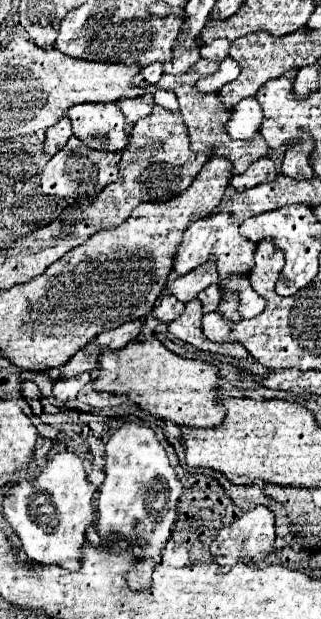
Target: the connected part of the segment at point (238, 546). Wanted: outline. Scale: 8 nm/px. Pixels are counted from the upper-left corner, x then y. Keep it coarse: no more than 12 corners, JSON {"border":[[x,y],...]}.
{"border":[[265,506],[245,512],[211,542],[213,560],[263,562],[275,520]]}

